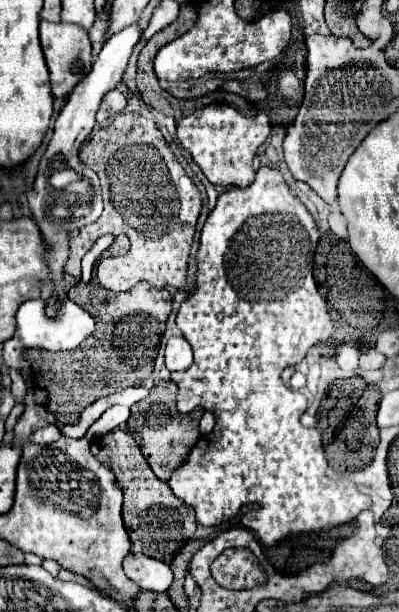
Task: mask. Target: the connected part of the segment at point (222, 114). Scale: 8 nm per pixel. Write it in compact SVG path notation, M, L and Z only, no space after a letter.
M210 104L178 122L178 140L192 154L194 162L212 184L248 188L256 178L252 166L254 154L272 129L265 116L263 119L260 117L246 118L228 104Z

